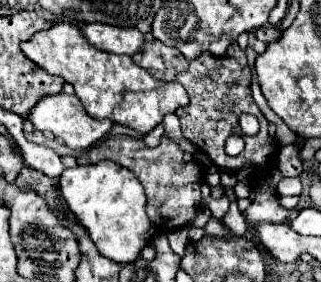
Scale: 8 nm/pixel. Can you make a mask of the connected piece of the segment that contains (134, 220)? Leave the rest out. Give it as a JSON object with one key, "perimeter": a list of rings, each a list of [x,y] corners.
{"perimeter":[[[112,160],[66,168],[60,176],[60,194],[68,208],[76,214],[78,222],[86,228],[102,256],[118,264],[130,264],[138,260],[142,248],[152,242],[154,228],[144,212],[144,188],[128,168],[122,168]]]}

